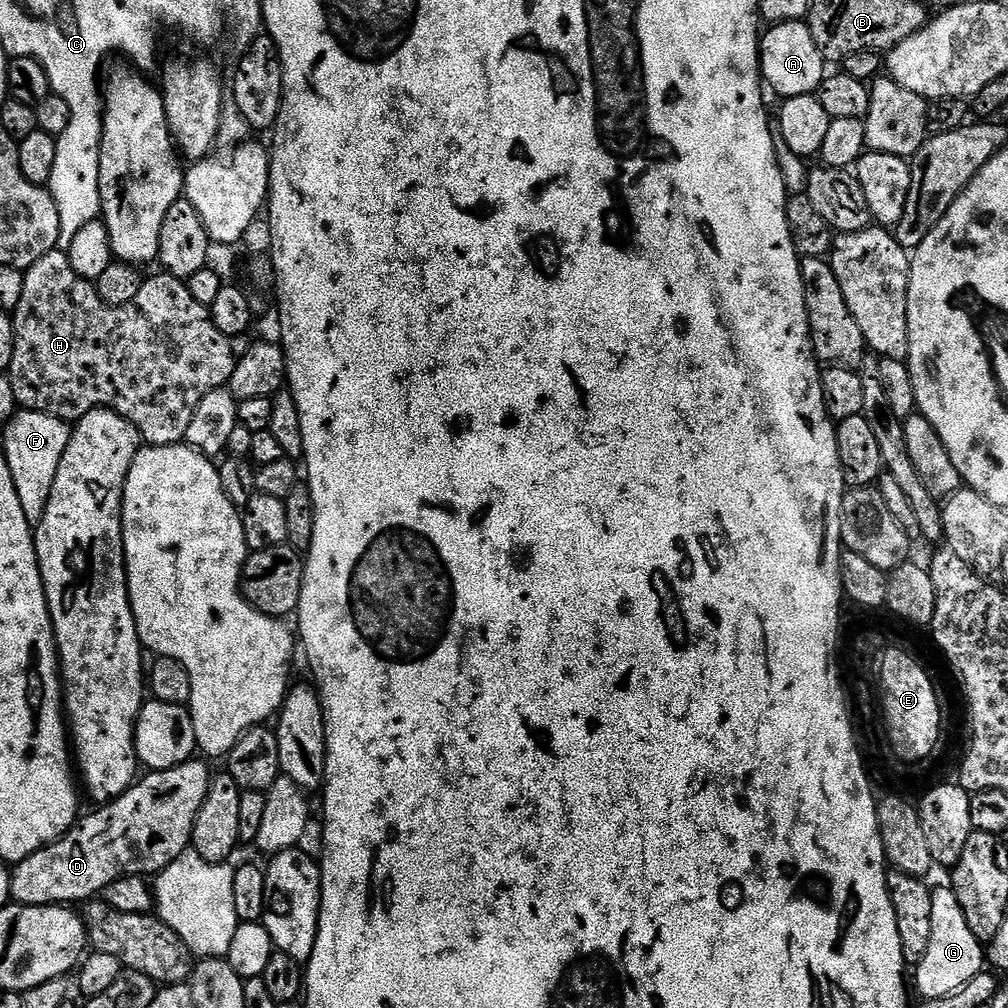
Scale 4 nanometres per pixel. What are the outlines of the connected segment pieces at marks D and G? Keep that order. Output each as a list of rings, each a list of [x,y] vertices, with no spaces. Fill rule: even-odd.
[[[193,758],[173,768],[152,770],[144,774],[148,776],[141,775],[121,796],[97,807],[100,809],[90,813],[88,817],[85,815],[65,836],[20,861],[12,868],[12,900],[18,904],[61,906],[71,905],[71,900],[88,902],[99,897],[106,886],[124,876],[144,876],[148,872],[158,874],[163,868],[170,866],[170,862],[176,860],[176,857],[189,851],[196,815],[198,810],[202,810],[202,802],[212,784],[213,769],[208,769],[203,764],[205,761],[199,759]]]
[[[951,890],[932,893],[932,906],[930,908],[930,946],[926,949],[926,954],[915,965],[916,968],[916,988],[920,991],[919,999],[944,1000],[948,996],[955,996],[962,991],[974,977],[981,975],[986,968],[986,948],[982,941],[970,930],[966,922],[966,914],[962,914],[962,906],[958,902],[956,893]]]

